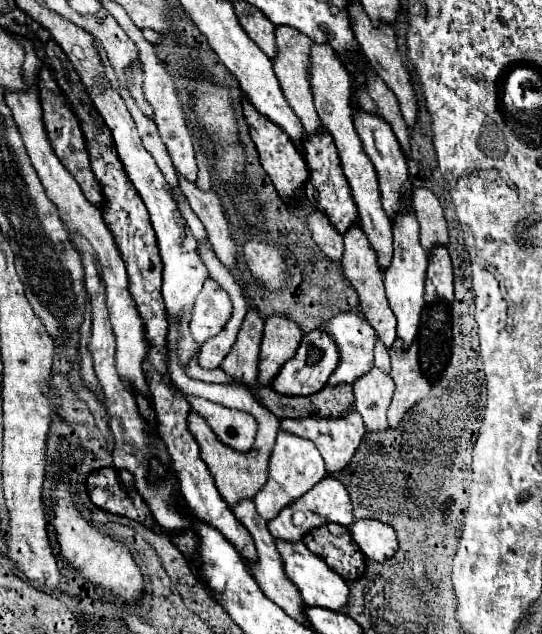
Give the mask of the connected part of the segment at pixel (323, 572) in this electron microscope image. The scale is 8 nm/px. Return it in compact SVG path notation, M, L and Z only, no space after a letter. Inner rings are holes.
M276 539L276 549L282 557L286 577L298 587L306 605L318 605L318 607L326 607L326 609L332 609L332 611L340 611L342 607L346 607L348 593L350 593L348 583L338 573L328 569L328 565L320 557L310 553L302 541L290 543L290 541Z

